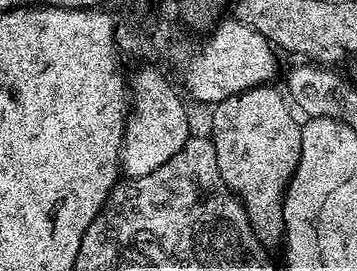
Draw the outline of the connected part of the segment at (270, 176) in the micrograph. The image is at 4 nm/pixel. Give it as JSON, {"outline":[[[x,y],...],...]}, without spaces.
{"outline":[[[269,84],[256,86],[215,103],[213,110],[216,111],[212,114],[210,137],[218,160],[218,172],[228,189],[239,198],[250,220],[250,228],[256,233],[258,240],[268,248],[272,248],[275,242],[277,245],[284,237],[284,189],[288,187],[288,181],[291,180],[300,159],[301,123],[292,119],[291,109],[293,110],[293,107],[285,100],[283,93],[279,93]]]}

